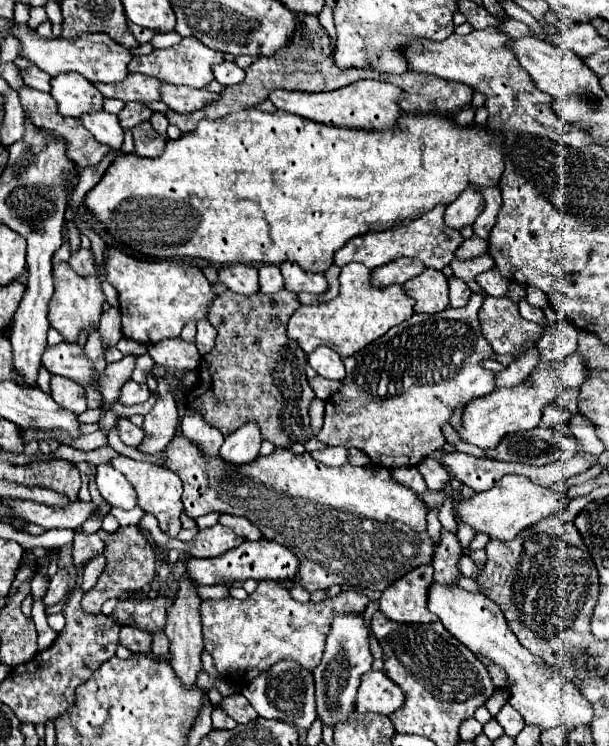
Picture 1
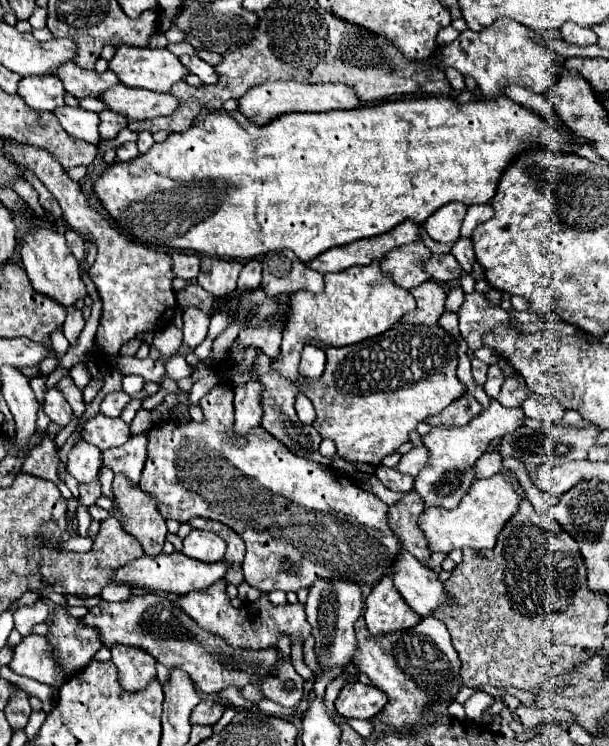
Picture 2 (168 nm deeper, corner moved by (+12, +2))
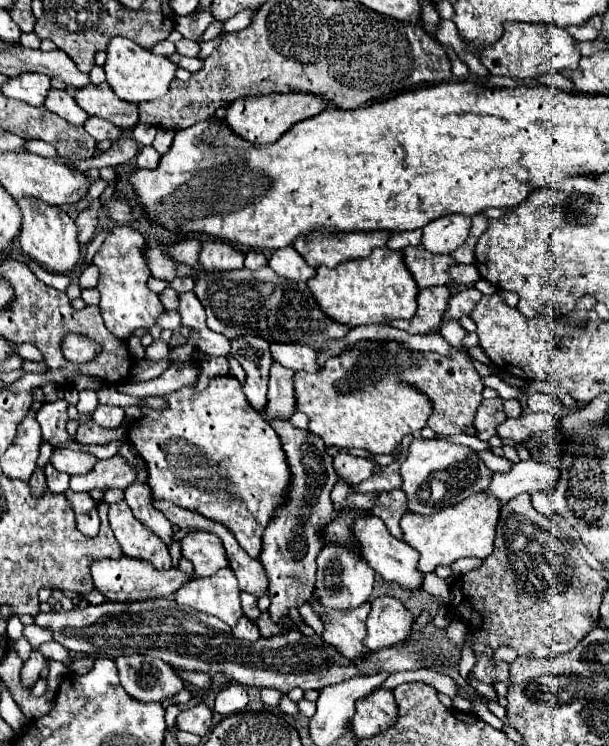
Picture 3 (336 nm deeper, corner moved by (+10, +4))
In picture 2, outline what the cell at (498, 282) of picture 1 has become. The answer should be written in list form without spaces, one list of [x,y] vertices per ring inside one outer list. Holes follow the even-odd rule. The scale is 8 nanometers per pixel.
[[[458,240],[458,242],[452,246],[452,250],[450,250],[450,252],[456,256],[458,264],[462,266],[462,274],[472,272],[472,262],[474,262],[476,258],[474,258],[472,244],[470,244],[468,240]]]

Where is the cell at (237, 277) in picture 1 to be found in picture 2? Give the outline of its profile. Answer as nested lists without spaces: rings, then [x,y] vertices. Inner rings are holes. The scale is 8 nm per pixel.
[[[202,256],[198,284],[216,296],[228,296],[236,290],[240,270],[242,270],[242,262],[238,260]]]

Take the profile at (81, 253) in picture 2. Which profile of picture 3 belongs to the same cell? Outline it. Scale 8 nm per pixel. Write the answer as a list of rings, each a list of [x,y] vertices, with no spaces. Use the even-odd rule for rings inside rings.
[[[94,198],[90,202],[90,206],[86,210],[80,212],[80,216],[76,218],[76,226],[78,226],[78,242],[84,246],[92,240],[92,236],[96,234],[98,228],[98,210],[100,210],[100,200]]]

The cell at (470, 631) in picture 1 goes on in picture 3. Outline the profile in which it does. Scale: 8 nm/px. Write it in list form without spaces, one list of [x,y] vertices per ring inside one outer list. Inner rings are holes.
[[[362,514],[356,518],[354,526],[354,540],[358,540],[358,546],[362,546],[362,558],[366,558],[366,562],[388,582],[398,582],[402,588],[408,590],[418,590],[424,576],[416,570],[418,564],[418,552],[414,548],[410,548],[404,540],[394,538],[392,534],[388,534],[386,526],[382,526],[380,518],[374,518],[374,514]]]

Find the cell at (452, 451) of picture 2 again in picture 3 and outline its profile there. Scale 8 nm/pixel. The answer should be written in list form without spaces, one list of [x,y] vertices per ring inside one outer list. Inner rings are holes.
[[[414,438],[408,456],[400,466],[402,490],[408,496],[408,512],[412,514],[436,514],[444,508],[450,508],[472,494],[482,492],[490,484],[490,470],[482,464],[474,450],[450,444],[446,440],[426,440]]]

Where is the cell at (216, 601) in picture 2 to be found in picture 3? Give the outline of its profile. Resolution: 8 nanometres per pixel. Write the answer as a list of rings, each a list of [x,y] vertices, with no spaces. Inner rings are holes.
[[[222,568],[214,576],[196,578],[192,582],[188,582],[188,586],[182,586],[176,592],[176,602],[178,604],[190,604],[192,608],[196,608],[200,612],[206,612],[206,614],[212,614],[212,616],[220,618],[222,622],[226,622],[228,626],[234,627],[241,616],[244,615],[241,607],[240,593],[238,581],[233,570],[230,570],[230,568]]]

